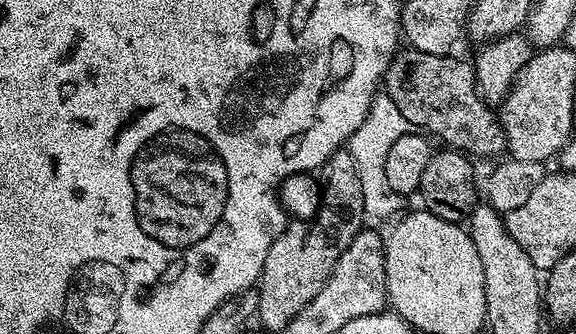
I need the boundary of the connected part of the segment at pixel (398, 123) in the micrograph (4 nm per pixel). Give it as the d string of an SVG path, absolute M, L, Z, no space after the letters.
M381 92L373 99L363 124L359 124L359 128L355 128L355 132L349 137L347 149L355 160L355 168L359 168L359 184L363 184L363 208L366 219L393 220L402 213L403 196L389 187L387 172L383 172L383 160L387 160L387 151L391 144L395 144L395 140L399 140L399 136L412 134L414 130L411 120L407 120L407 116L403 116L403 112L395 108L388 94Z

